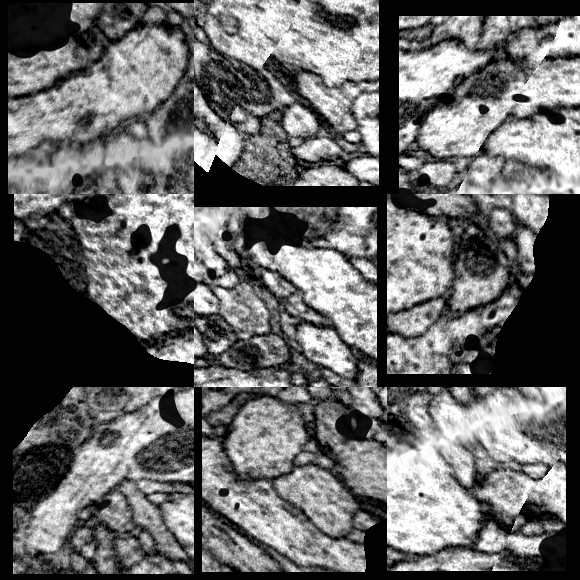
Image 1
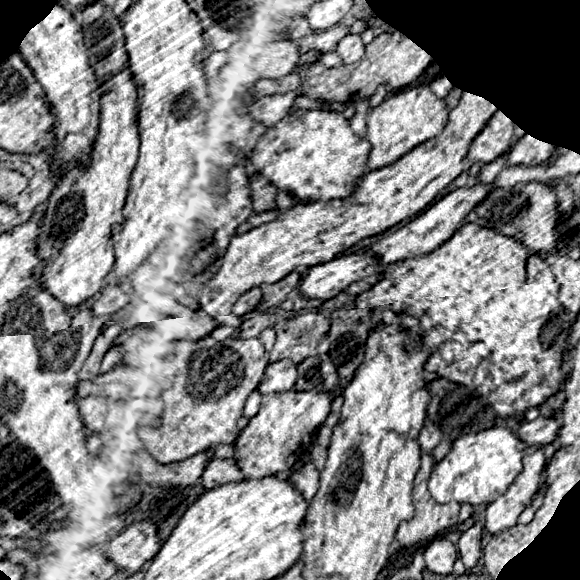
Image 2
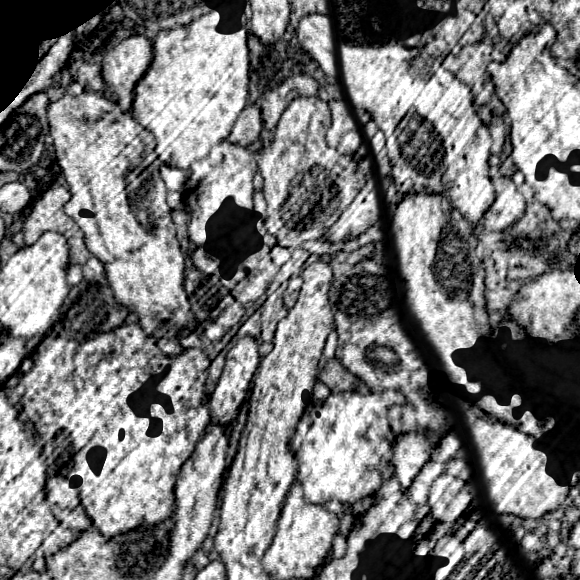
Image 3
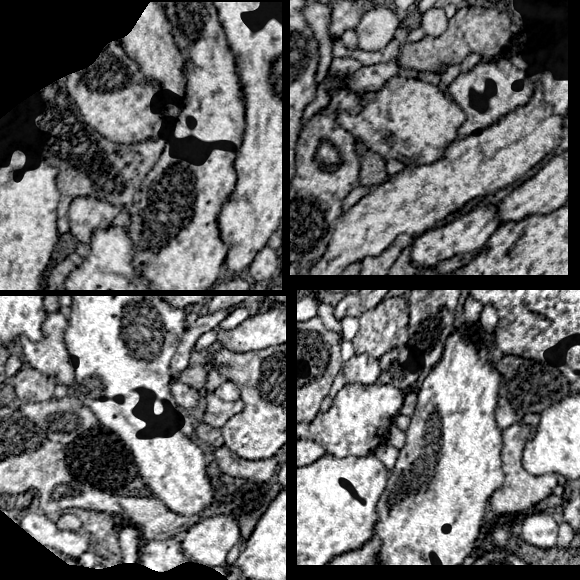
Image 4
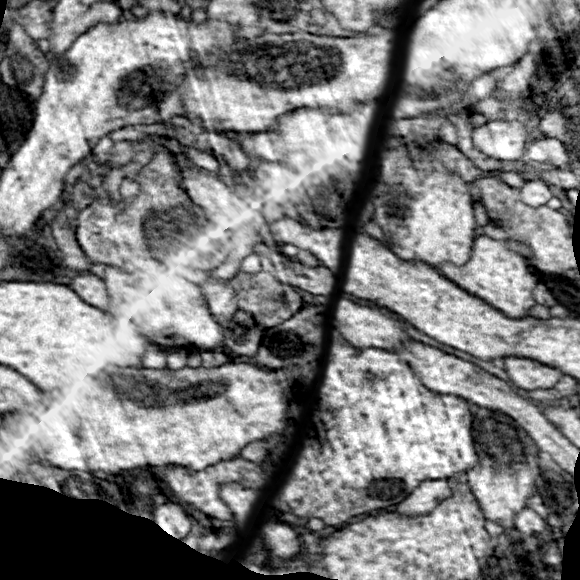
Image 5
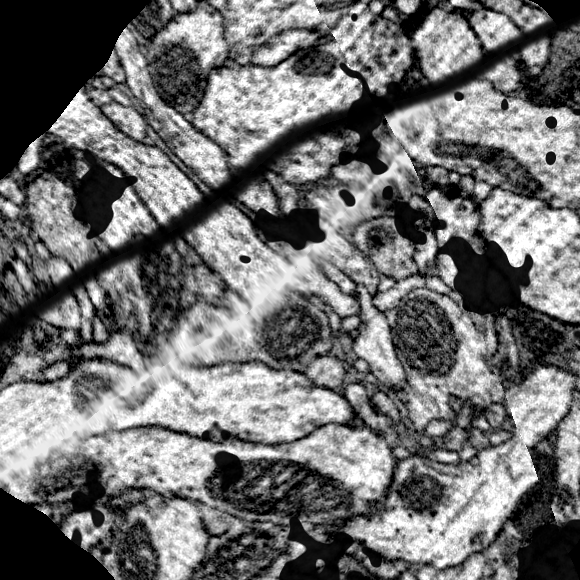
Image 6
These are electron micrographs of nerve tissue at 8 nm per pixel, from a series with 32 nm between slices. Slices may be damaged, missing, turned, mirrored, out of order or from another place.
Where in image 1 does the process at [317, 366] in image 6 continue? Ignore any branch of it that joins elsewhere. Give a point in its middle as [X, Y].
[485, 167]

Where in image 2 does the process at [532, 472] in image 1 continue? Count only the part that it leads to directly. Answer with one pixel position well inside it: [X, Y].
[252, 404]

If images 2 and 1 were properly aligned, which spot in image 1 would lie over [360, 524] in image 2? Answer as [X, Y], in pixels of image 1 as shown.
[304, 33]

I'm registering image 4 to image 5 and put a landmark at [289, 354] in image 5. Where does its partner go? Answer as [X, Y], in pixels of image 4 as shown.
[438, 334]

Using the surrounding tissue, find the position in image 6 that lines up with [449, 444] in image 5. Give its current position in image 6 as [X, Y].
[229, 96]

